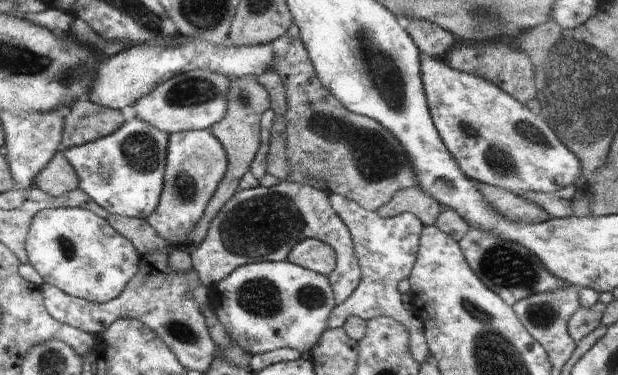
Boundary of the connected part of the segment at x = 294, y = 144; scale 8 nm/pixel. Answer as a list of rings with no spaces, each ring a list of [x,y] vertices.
[[[283,35],[271,43],[273,70],[282,80],[286,106],[286,154],[292,164],[290,182],[308,184],[377,211],[402,188],[418,186],[410,158],[396,136],[369,117],[348,111],[322,87],[301,39]]]

